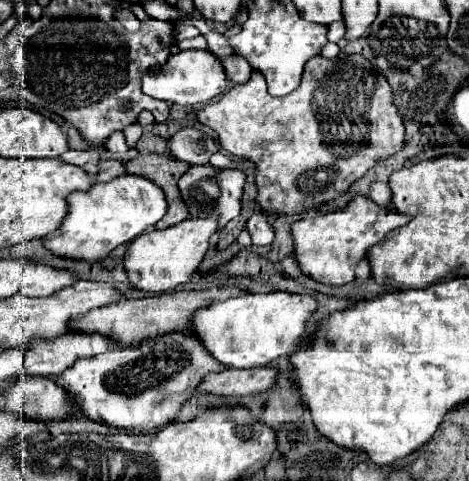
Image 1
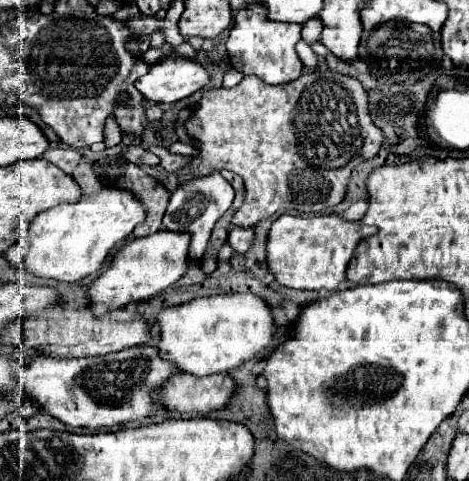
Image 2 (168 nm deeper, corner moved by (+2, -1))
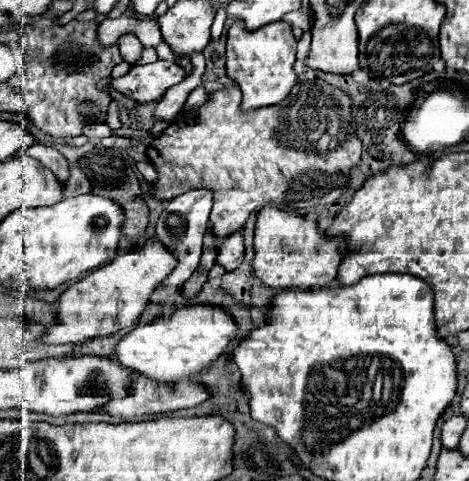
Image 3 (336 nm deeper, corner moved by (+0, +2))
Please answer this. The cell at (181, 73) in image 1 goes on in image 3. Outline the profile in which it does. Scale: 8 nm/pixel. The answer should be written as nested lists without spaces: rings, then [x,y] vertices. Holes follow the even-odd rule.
[[[157,60],[153,64],[133,66],[123,78],[115,80],[113,86],[137,102],[155,102],[165,90],[183,82],[185,78],[187,70],[177,62]]]

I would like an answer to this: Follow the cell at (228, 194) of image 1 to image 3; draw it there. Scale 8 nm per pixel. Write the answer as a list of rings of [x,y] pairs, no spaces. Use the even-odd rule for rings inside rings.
[[[195,188],[189,190],[181,196],[177,196],[175,200],[165,202],[165,210],[161,212],[159,220],[157,220],[157,238],[175,252],[177,256],[177,266],[173,268],[173,272],[167,276],[167,280],[163,280],[165,286],[169,288],[179,288],[181,284],[185,284],[185,280],[197,270],[199,266],[199,258],[201,258],[201,246],[203,246],[203,236],[209,228],[209,214],[213,208],[213,192],[209,192],[207,188]]]

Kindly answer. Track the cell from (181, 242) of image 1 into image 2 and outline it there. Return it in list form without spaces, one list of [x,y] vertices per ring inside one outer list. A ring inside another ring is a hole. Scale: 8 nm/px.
[[[157,231],[149,237],[127,241],[113,257],[109,269],[105,269],[87,289],[87,299],[91,311],[101,317],[105,311],[121,309],[129,303],[139,303],[155,297],[169,285],[173,285],[179,277],[189,269],[189,235],[187,233],[171,233]]]

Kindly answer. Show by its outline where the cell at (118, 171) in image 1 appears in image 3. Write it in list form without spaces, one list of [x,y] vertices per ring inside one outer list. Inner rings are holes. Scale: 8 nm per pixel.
[[[75,164],[71,166],[71,178],[65,184],[65,196],[79,196],[79,194],[89,194],[91,192],[91,182],[87,180],[85,172]]]

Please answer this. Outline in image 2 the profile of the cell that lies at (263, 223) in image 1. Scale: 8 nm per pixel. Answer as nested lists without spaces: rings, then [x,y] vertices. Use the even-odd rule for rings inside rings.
[[[233,227],[227,237],[231,249],[235,255],[245,255],[247,249],[253,245],[253,229],[243,229],[243,227]]]

